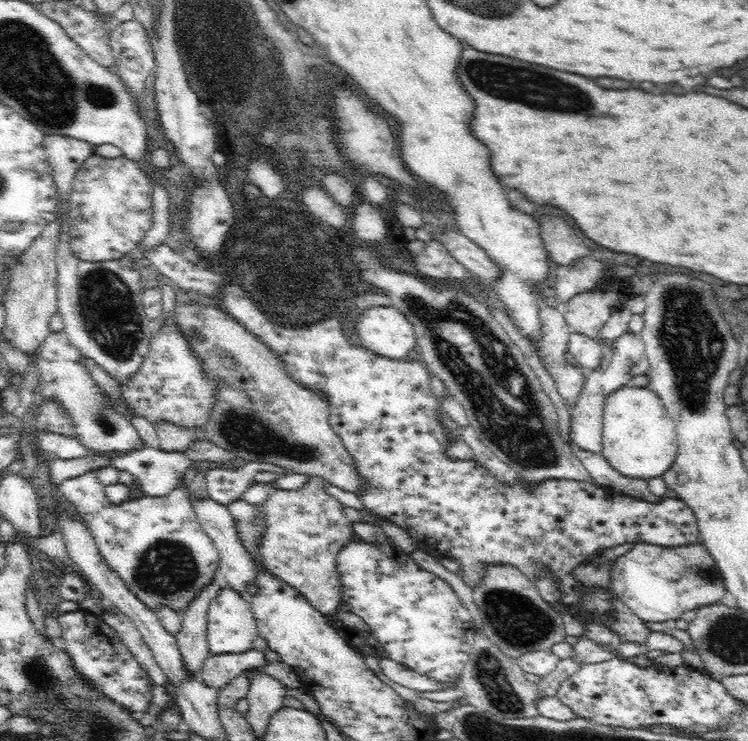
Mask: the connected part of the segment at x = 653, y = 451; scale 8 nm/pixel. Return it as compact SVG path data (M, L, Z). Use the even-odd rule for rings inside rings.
M622 386L604 402L602 456L612 468L630 479L662 476L672 468L677 452L676 428L660 397L646 387Z

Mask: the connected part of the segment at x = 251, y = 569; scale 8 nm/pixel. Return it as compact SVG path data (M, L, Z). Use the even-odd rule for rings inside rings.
M189 497L192 508L195 510L198 523L205 531L205 534L212 540L214 547L218 550L221 562L218 565L219 576L221 577L223 586L232 588L238 592L247 601L254 598L250 596L246 590L248 585L256 584L257 582L257 563L252 555L246 551L244 543L236 532L236 525L234 525L234 517L226 505L220 504L210 497L198 499L198 497Z

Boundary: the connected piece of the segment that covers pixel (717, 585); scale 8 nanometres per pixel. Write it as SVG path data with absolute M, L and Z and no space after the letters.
M702 542L684 545L634 543L628 556L616 560L610 588L616 599L646 622L678 620L688 610L720 602L727 592L720 570Z

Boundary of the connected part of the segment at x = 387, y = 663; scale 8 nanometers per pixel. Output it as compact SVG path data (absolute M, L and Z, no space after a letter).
M380 659L380 668L390 680L416 690L416 692L428 692L434 690L442 690L446 688L446 684L433 680L429 676L422 676L420 673L402 666L391 659Z

